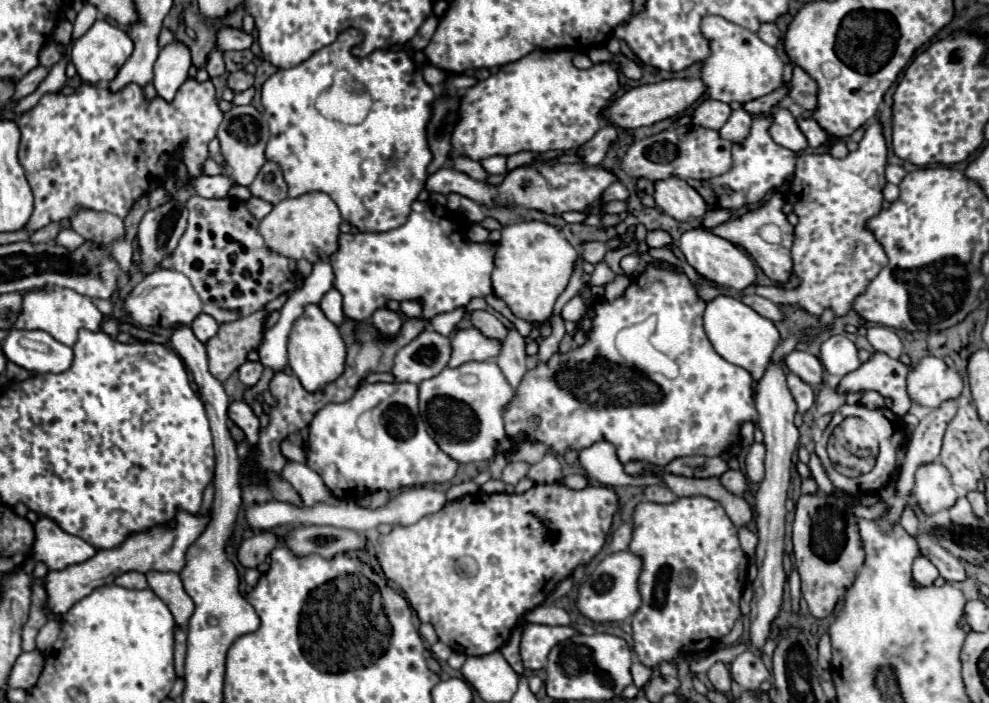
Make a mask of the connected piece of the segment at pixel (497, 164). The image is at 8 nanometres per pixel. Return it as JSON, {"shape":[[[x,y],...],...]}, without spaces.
{"shape":[[[488,157],[484,161],[480,161],[482,167],[490,173],[490,175],[502,175],[506,173],[506,157]]]}

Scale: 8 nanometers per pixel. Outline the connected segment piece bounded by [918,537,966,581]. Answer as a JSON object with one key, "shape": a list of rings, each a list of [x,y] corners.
{"shape":[[[922,537],[918,539],[918,545],[920,545],[920,553],[926,555],[936,565],[942,579],[946,581],[964,581],[966,579],[966,567],[962,565],[962,561],[950,555],[946,549],[942,549],[936,541]]]}

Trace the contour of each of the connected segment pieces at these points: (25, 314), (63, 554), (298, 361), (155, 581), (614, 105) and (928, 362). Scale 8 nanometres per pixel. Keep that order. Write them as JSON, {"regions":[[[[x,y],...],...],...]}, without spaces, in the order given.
{"regions":[[[[58,287],[56,291],[48,291],[48,293],[34,293],[34,291],[30,291],[24,297],[22,315],[18,317],[14,327],[16,329],[42,329],[46,333],[52,333],[52,337],[56,341],[72,347],[76,343],[76,337],[78,337],[80,329],[100,331],[100,321],[102,321],[102,313],[94,307],[94,303],[88,297],[78,295],[72,289]]],[[[42,517],[34,525],[36,531],[36,541],[32,547],[32,557],[36,561],[42,561],[48,565],[48,569],[66,569],[68,565],[82,563],[90,559],[96,549],[86,543],[84,539],[64,533],[56,521]]],[[[306,305],[304,315],[294,321],[294,327],[288,337],[288,365],[298,375],[306,391],[318,391],[328,381],[334,381],[342,375],[346,361],[346,345],[338,327],[326,319],[318,305]]],[[[148,571],[146,573],[148,587],[168,605],[172,611],[176,625],[186,629],[190,615],[194,613],[194,601],[188,597],[188,593],[182,587],[178,573],[160,573],[160,571]]],[[[670,79],[670,81],[652,83],[652,85],[638,85],[626,91],[622,97],[614,99],[608,105],[608,109],[604,109],[604,121],[620,129],[638,129],[642,125],[654,125],[690,107],[700,95],[704,95],[704,91],[706,87],[700,79]]],[[[926,355],[908,371],[908,395],[916,405],[940,407],[962,393],[962,377],[942,359]]]]}

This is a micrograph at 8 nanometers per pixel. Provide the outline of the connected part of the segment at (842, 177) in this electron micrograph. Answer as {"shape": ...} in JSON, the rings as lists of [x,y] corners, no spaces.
{"shape":[[[872,121],[864,137],[854,153],[848,153],[844,159],[834,159],[830,153],[812,153],[812,155],[802,155],[796,161],[796,171],[792,177],[790,191],[786,193],[786,199],[794,205],[794,213],[798,215],[798,225],[796,229],[796,239],[792,245],[792,261],[794,261],[794,273],[802,279],[800,287],[788,291],[784,287],[772,289],[772,287],[760,287],[760,285],[750,285],[740,295],[762,295],[774,303],[798,303],[804,307],[808,313],[822,315],[824,309],[834,309],[836,315],[846,315],[852,309],[852,301],[856,295],[864,293],[866,285],[880,273],[880,269],[888,263],[888,257],[876,237],[864,227],[864,223],[874,217],[882,209],[882,187],[886,185],[884,179],[884,167],[886,167],[886,139],[882,133],[880,121]]]}

